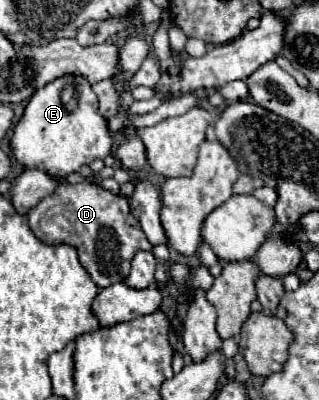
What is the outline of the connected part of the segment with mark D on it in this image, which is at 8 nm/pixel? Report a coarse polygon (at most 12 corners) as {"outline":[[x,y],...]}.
{"outline":[[61,183],[27,215],[47,245],[71,245],[99,287],[137,251],[127,197]]}

